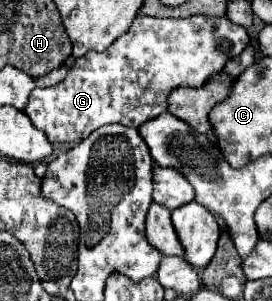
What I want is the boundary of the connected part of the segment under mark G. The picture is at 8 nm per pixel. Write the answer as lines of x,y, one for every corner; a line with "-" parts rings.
137,16
131,28
119,36
107,52
87,52
85,56
77,58
67,78
53,88
37,88
31,92
25,114
31,122
47,134
47,138
55,142
81,142
93,130
105,124
123,124
139,128
143,122
157,118
159,114
167,112
167,98
171,90
179,86
199,88
203,82
219,74
227,60
239,56
249,44
247,30
231,20
223,18
209,18
209,16
191,16
185,20
169,20
169,18
151,18
151,16

